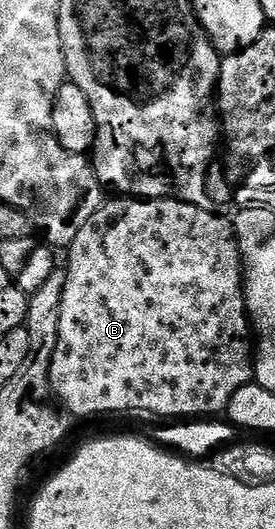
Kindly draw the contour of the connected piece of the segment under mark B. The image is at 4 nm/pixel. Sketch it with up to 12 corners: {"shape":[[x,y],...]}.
{"shape":[[106,199],[67,249],[70,417],[216,417],[255,376],[234,225]]}

